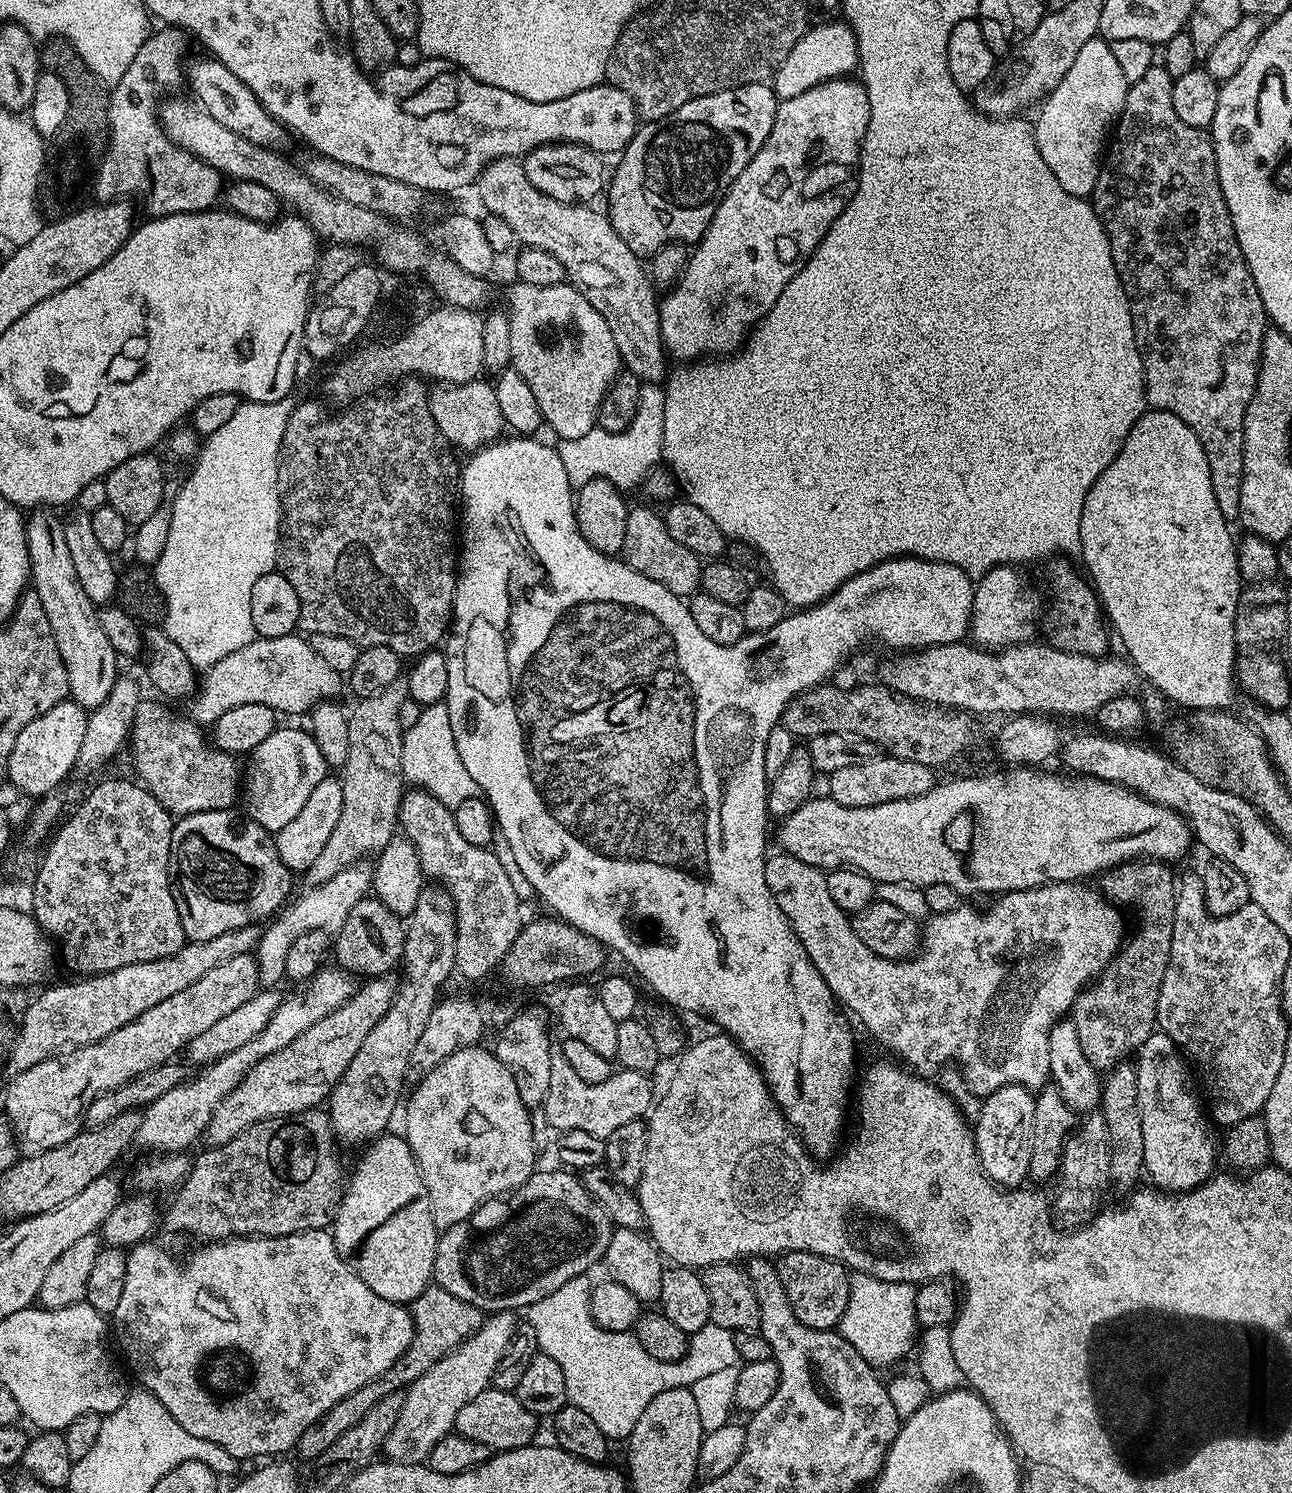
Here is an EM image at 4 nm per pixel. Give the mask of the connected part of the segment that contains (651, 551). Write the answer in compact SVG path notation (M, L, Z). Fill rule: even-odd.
M633 507L626 518L626 542L622 553L624 563L638 570L638 574L646 574L646 578L654 578L658 586L666 586L670 594L688 598L700 588L701 557L696 556L686 546L674 539L670 530L666 530L664 517L652 508Z

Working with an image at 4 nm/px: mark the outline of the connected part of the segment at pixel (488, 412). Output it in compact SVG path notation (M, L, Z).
M477 378L465 384L445 384L436 386L427 397L426 403L430 414L434 414L434 422L438 422L438 430L452 445L453 449L465 448L471 454L490 444L496 443L505 435L506 425L498 406L498 397L491 383L484 378Z

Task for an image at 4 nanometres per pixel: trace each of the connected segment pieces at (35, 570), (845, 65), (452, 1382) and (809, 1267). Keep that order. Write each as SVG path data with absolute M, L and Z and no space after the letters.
M41 506L26 520L26 540L32 566L30 588L42 601L50 630L54 630L56 649L58 654L62 654L68 675L68 695L85 710L91 710L106 702L110 686L114 686L118 675L118 654L114 646L110 646L110 638L106 638L102 622L98 622L97 605L92 603L86 590L82 590L82 582L78 582L66 543L64 520L52 512L55 511L51 507Z
M820 22L817 28L816 25L809 27L803 38L794 46L794 50L790 50L790 54L786 54L786 62L782 62L782 66L776 71L774 87L777 97L780 100L789 100L798 94L806 94L806 90L810 90L827 80L838 80L847 77L857 71L859 63L858 42L855 33L852 32L852 27L846 22Z
M515 1311L491 1313L469 1340L463 1340L456 1349L434 1362L422 1378L407 1388L402 1414L398 1414L398 1422L394 1422L394 1430L390 1430L382 1449L383 1455L392 1459L389 1461L400 1466L427 1461L430 1450L434 1450L434 1442L455 1429L458 1410L491 1385L494 1366L498 1366L506 1342L514 1338L518 1323L516 1316Z
M785 1252L779 1257L778 1267L784 1293L798 1322L811 1328L835 1329L850 1302L849 1269L839 1260L809 1252Z

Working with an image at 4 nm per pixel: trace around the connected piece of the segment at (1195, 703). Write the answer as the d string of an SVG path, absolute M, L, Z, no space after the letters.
M1145 411L1144 415L1134 422L1130 434L1124 439L1122 450L1102 470L1102 474L1086 494L1086 502L1082 510L1082 526L1080 527L1080 551L1084 556L1084 564L1088 567L1087 575L1100 597L1100 607L1104 609L1107 623L1115 635L1122 638L1122 646L1127 659L1141 677L1149 680L1151 687L1164 697L1165 701L1181 704L1187 710L1203 710L1205 708L1231 709L1232 703L1238 697L1236 683L1236 661L1238 659L1238 645L1234 618L1238 610L1238 602L1242 591L1242 581L1238 570L1236 557L1237 541L1232 540L1230 521L1224 517L1222 510L1218 510L1218 502L1214 502L1214 490L1210 486L1210 462L1206 462L1206 450L1202 450L1202 442L1198 442L1198 434L1169 412Z

